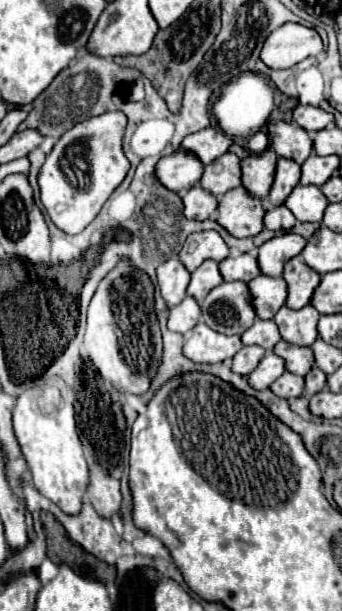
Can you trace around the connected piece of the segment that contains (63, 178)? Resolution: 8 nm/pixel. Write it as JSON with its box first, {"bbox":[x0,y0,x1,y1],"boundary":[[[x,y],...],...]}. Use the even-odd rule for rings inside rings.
{"bbox":[38,111,130,233],"boundary":[[[106,111],[98,117],[80,121],[58,139],[52,153],[46,157],[38,177],[40,201],[62,231],[80,233],[126,177],[130,169],[130,161],[122,151],[126,121],[122,111]]]}

